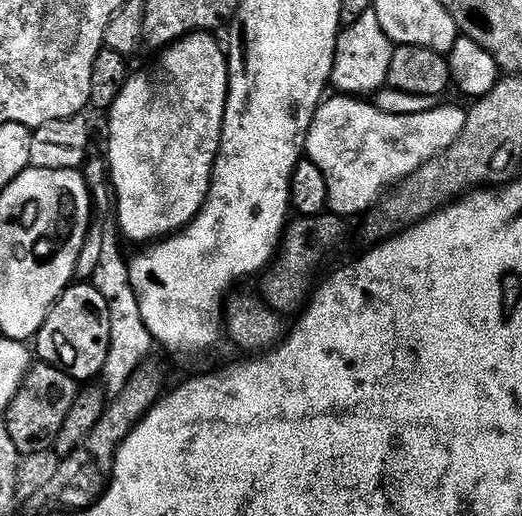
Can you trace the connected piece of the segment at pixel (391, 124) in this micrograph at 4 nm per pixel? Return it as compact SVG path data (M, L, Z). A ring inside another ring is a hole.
M359 97L337 98L319 104L307 131L305 155L325 177L330 214L340 217L362 216L376 206L384 192L412 175L425 161L449 149L461 137L467 120L464 108L447 102L413 116L391 116L375 107L374 102L362 103Z

